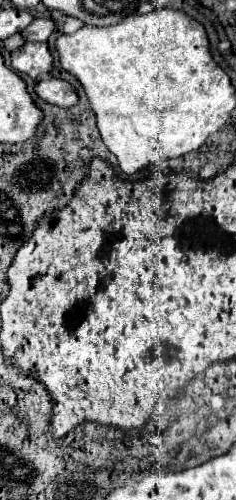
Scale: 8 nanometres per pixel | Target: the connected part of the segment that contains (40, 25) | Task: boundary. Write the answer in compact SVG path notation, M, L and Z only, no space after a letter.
M39 17L23 31L23 37L27 41L47 41L49 35L53 33L53 29L55 29L55 21L53 19Z

